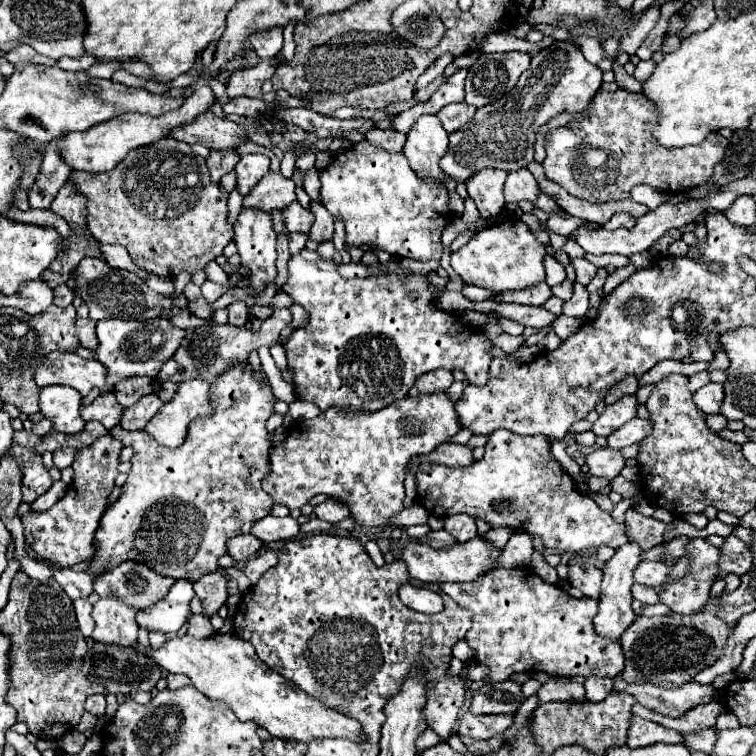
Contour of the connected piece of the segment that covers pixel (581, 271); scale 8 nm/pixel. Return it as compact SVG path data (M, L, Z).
M574 259L572 261L574 269L576 269L576 281L582 283L582 285L588 285L588 281L592 281L592 277L596 275L596 265L586 261L586 259Z

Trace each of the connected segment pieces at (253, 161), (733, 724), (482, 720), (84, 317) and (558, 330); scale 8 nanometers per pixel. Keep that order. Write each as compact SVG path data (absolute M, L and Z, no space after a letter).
M252 153L252 155L244 155L234 173L236 173L236 189L242 197L246 197L252 187L260 181L260 177L264 177L264 173L268 173L268 165L270 159L264 153Z
M725 711L719 715L716 722L718 730L733 729L740 726L737 717L729 711Z
M466 711L458 721L458 735L468 735L472 739L490 739L494 735L502 735L512 723L516 713L502 715L472 715Z
M82 303L78 313L76 313L76 335L80 339L80 345L86 349L96 349L98 339L96 339L96 321L88 319L88 307Z
M561 314L552 324L553 331L560 337L562 341L576 333L582 326L582 322L573 317Z

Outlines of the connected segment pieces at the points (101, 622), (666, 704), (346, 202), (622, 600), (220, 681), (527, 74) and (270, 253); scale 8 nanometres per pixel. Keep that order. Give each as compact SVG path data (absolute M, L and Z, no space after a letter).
M114 597L100 599L92 611L92 617L96 621L92 641L104 645L132 647L138 637L138 625L134 621L134 615L136 609L120 603Z
M620 675L614 679L614 691L616 693L628 693L636 697L638 703L644 707L668 715L668 717L682 717L688 713L688 709L694 709L696 705L704 705L712 701L714 689L710 685L700 685L700 683L684 683L674 689L662 689L652 683L644 685L628 685Z
M360 141L320 171L320 185L324 207L344 219L348 247L370 243L394 257L418 261L442 257L440 235L450 223L448 191L416 177L402 153L386 153Z
M626 543L624 547L620 547L616 551L616 555L606 563L604 569L604 581L602 581L602 591L600 591L600 613L594 617L594 629L600 637L608 637L612 641L618 641L620 635L624 633L624 629L628 629L628 625L632 625L632 621L636 619L636 613L632 609L632 573L636 569L636 565L640 563L640 553L642 549L636 543Z
M234 633L214 635L208 639L194 639L190 635L174 637L160 649L148 649L146 655L152 657L168 673L182 673L190 677L192 685L206 697L224 701L232 707L240 721L256 721L272 737L304 743L310 743L318 737L344 737L350 741L366 739L362 725L356 719L346 717L336 709L324 707L320 699L314 699L312 695L300 691L292 681L274 673L268 665L264 665L264 661L258 659L254 647L248 641L238 639Z
M574 45L544 49L532 57L532 65L524 71L516 87L502 99L476 111L474 119L458 131L450 133L450 145L440 159L440 169L456 181L468 181L480 169L502 169L506 173L520 171L534 161L536 133L552 117L560 113L584 111L602 83L602 71L588 63Z
M242 209L234 225L234 243L238 247L242 267L250 271L246 277L250 291L254 295L262 293L276 279L276 231L272 227L272 217L258 209Z

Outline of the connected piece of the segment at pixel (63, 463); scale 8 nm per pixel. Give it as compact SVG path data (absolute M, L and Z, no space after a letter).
M62 447L62 449L56 449L54 451L54 465L58 469L70 467L72 461L74 461L74 449L72 447Z

